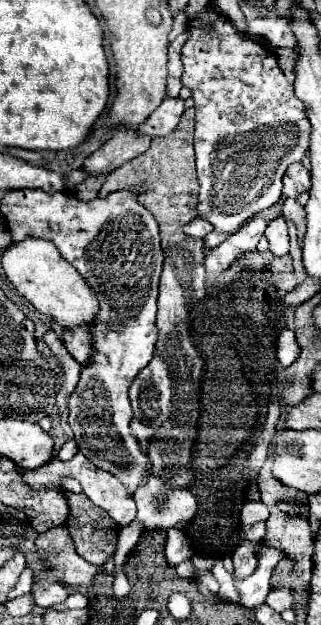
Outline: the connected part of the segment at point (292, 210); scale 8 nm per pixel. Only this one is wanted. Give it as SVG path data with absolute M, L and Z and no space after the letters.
M285 199L285 203L283 203L283 215L295 223L297 235L299 235L299 245L301 245L303 233L305 233L305 209L299 205L297 199Z

